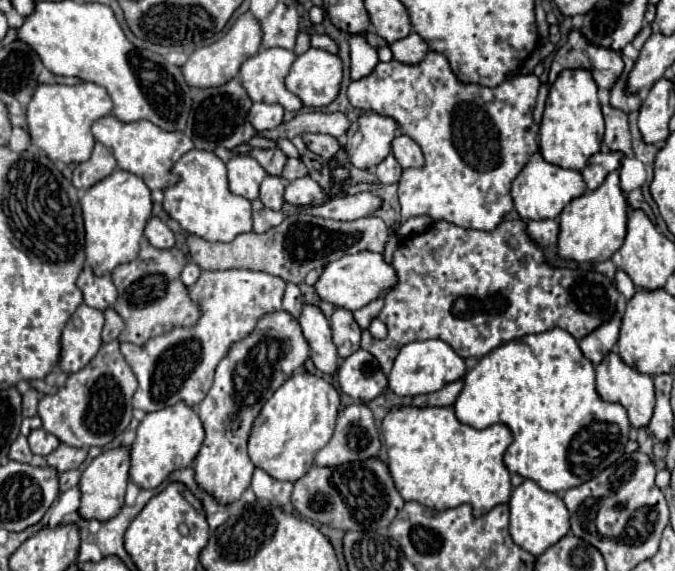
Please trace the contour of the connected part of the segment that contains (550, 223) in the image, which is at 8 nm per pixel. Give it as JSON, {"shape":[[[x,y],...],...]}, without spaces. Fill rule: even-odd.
{"shape":[[[530,220],[526,226],[528,226],[528,236],[536,244],[540,244],[540,246],[556,244],[556,238],[558,238],[558,222],[556,220]]]}

